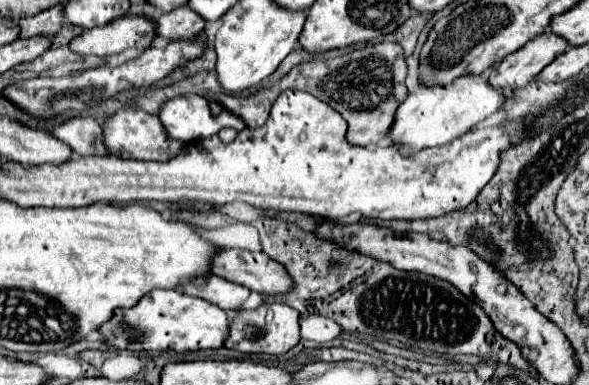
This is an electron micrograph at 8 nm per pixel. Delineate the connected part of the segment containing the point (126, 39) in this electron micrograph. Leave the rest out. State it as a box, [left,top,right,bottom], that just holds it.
[68,16,154,58]

